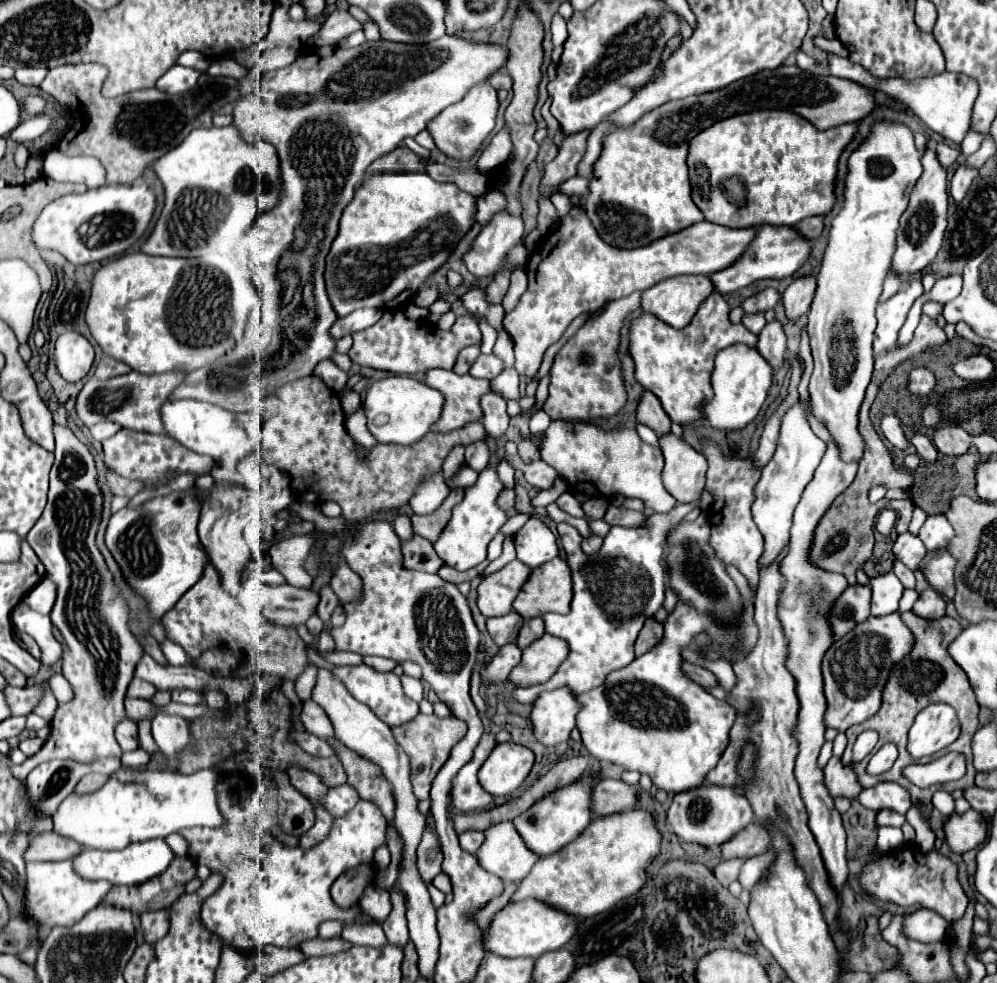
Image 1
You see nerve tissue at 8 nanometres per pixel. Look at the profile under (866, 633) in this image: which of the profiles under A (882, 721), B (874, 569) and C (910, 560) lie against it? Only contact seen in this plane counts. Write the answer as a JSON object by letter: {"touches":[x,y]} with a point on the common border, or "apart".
{"A":{"touches":[889,674]},"B":"apart","C":"apart"}

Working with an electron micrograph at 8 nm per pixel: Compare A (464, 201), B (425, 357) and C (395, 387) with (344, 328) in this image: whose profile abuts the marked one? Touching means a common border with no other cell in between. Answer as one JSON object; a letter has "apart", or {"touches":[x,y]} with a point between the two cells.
{"A":{"touches":[361,308]},"B":{"touches":[369,326]},"C":"apart"}

